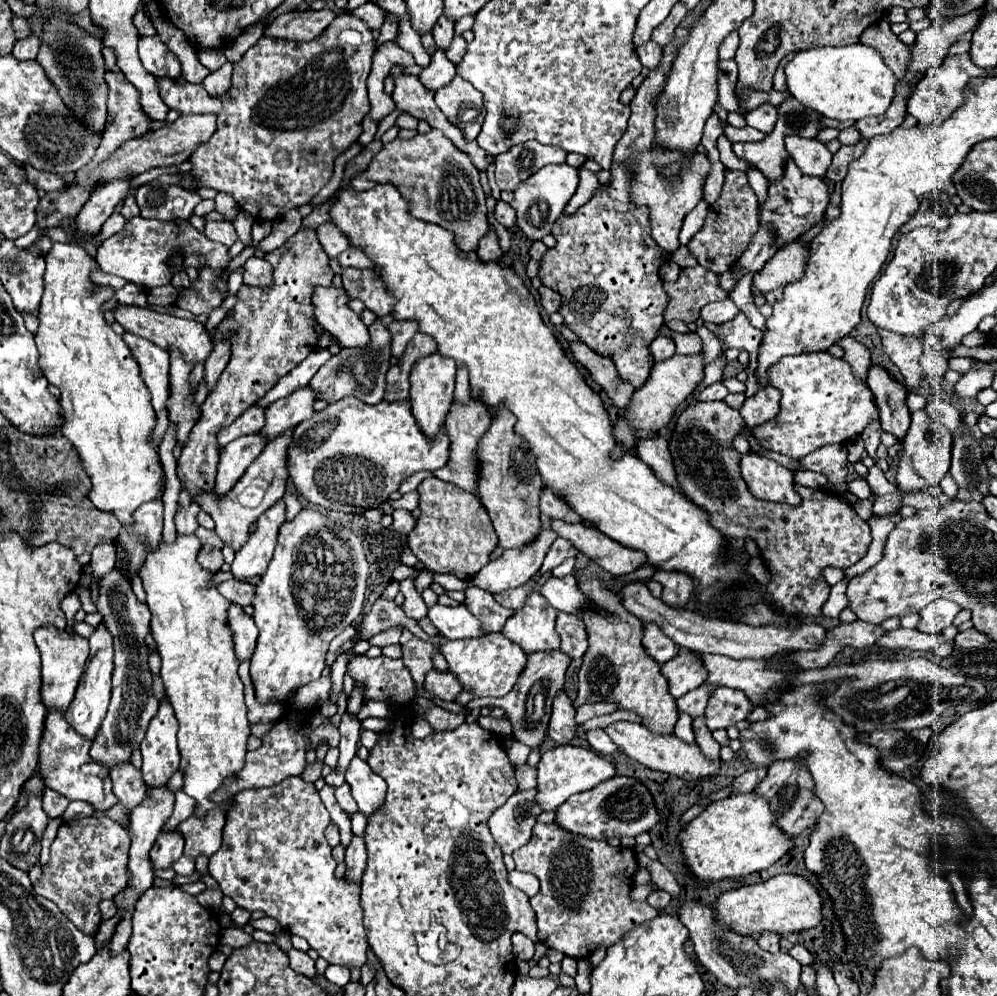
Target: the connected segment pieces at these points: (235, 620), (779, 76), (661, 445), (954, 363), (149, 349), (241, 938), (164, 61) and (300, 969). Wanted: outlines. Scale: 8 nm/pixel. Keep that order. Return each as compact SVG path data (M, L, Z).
M230 605L228 609L228 623L234 633L234 645L236 645L236 655L240 661L250 659L254 649L256 649L256 639L258 639L258 629L248 617L240 605Z
M797 52L790 53L782 61L780 61L779 66L776 70L776 73L773 77L773 89L776 91L787 91L786 76L784 68L786 65L794 58Z
M656 435L652 439L640 439L638 441L638 457L656 473L656 477L660 477L660 481L664 481L664 485L672 485L672 489L684 493L680 489L680 483L676 481L672 455L668 449L668 441L664 437Z
M954 357L949 361L949 369L952 369L960 375L966 374L972 367L973 358L971 357Z
M124 333L122 335L124 341L128 343L128 347L132 349L144 383L148 385L150 393L152 393L152 405L156 411L156 429L152 433L152 439L156 445L160 445L162 435L168 429L168 413L166 413L166 401L168 401L168 353L164 349L160 349L156 343L146 341L144 337L136 337L132 333Z
M228 927L228 929L222 931L222 943L224 945L230 945L232 949L238 949L242 945L248 945L248 941L252 941L252 937L248 933L244 933L242 929Z
M142 37L138 43L140 61L154 77L178 79L182 75L182 67L178 57L172 53L160 37Z
M290 949L286 955L290 957L290 967L292 967L296 973L300 973L300 975L304 975L304 977L308 977L308 979L316 979L316 977L318 977L318 971L316 971L316 967L314 967L314 959L310 959L308 953Z

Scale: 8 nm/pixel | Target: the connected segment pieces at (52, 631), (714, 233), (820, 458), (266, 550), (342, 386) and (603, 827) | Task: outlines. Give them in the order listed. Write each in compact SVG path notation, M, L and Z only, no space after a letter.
M48 625L48 627L36 629L34 641L42 657L42 701L48 709L54 707L64 713L74 697L80 675L84 671L84 663L88 659L88 639L76 633L56 629L54 625Z
M726 171L726 181L720 199L710 207L704 227L694 235L688 243L690 253L698 259L698 263L714 273L724 273L736 261L738 255L744 253L752 235L756 233L758 221L758 199L748 185L748 179L742 171Z
M826 445L804 459L800 459L800 471L818 471L828 477L832 485L838 487L840 493L846 493L846 445Z
M280 499L276 505L272 505L268 511L262 513L246 545L242 545L236 551L236 559L232 561L232 573L238 581L264 573L276 547L278 529L284 521L286 521L286 505Z
M374 321L370 327L370 343L364 349L346 349L342 347L338 355L334 355L328 363L320 367L320 371L314 375L310 385L320 393L320 399L332 403L340 401L346 395L354 395L360 401L366 401L370 405L380 403L384 399L384 387L386 387L386 373L390 369L392 359L392 335L388 333L388 327L382 321Z
M616 775L590 791L568 797L564 805L556 809L556 823L570 833L610 839L610 837L636 837L638 833L650 831L658 823L658 811L648 787L636 777Z

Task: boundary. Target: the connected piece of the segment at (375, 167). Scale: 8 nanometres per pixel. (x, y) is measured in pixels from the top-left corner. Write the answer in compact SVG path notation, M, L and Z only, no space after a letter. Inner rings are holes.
M436 129L408 141L394 139L392 143L386 143L372 159L368 169L350 181L356 193L368 191L380 183L396 183L396 189L400 189L404 199L410 203L410 213L420 221L440 225L454 233L456 245L462 251L476 251L480 237L484 237L484 233L490 229L478 169L472 165L466 153L458 151L452 141L448 141Z

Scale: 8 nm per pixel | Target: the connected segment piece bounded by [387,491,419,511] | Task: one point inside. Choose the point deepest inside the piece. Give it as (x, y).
(409, 501)

